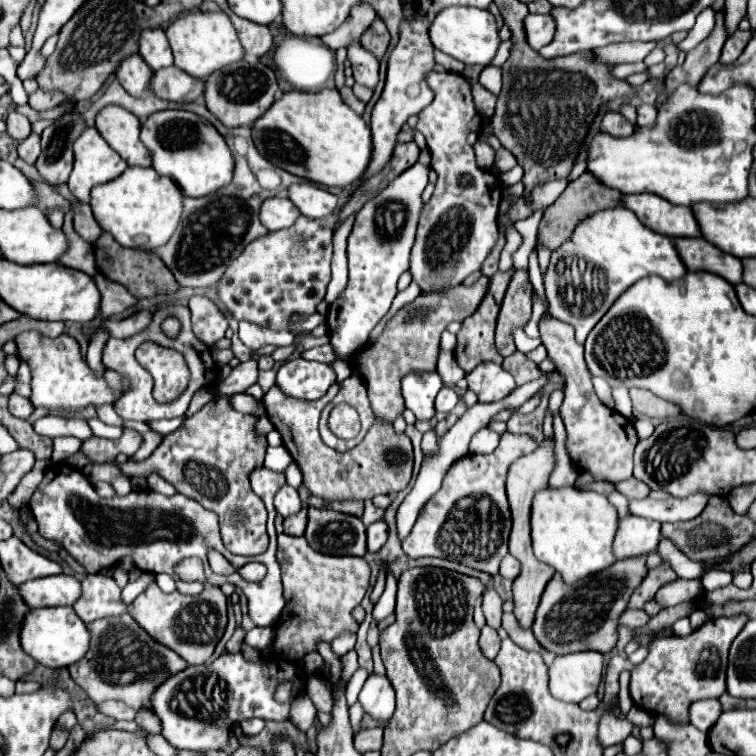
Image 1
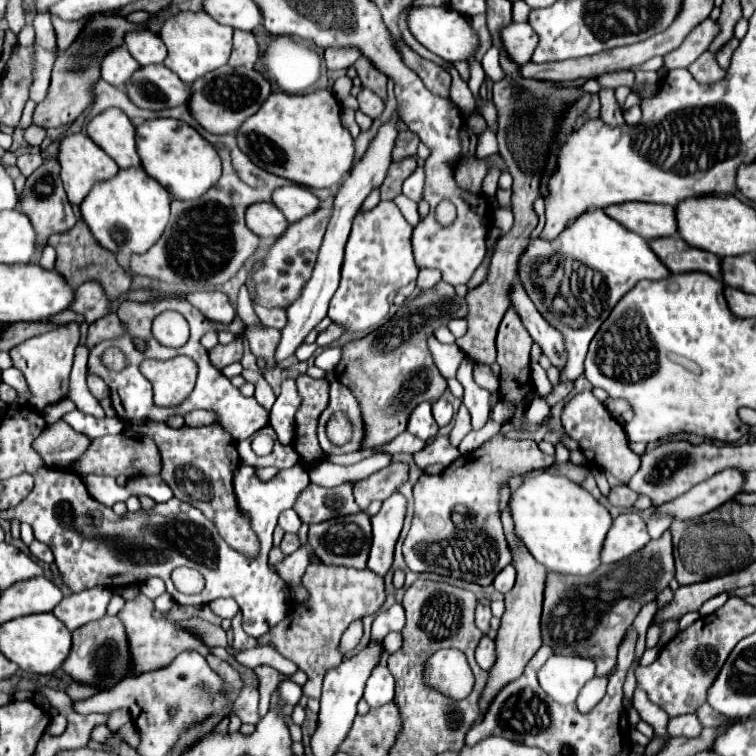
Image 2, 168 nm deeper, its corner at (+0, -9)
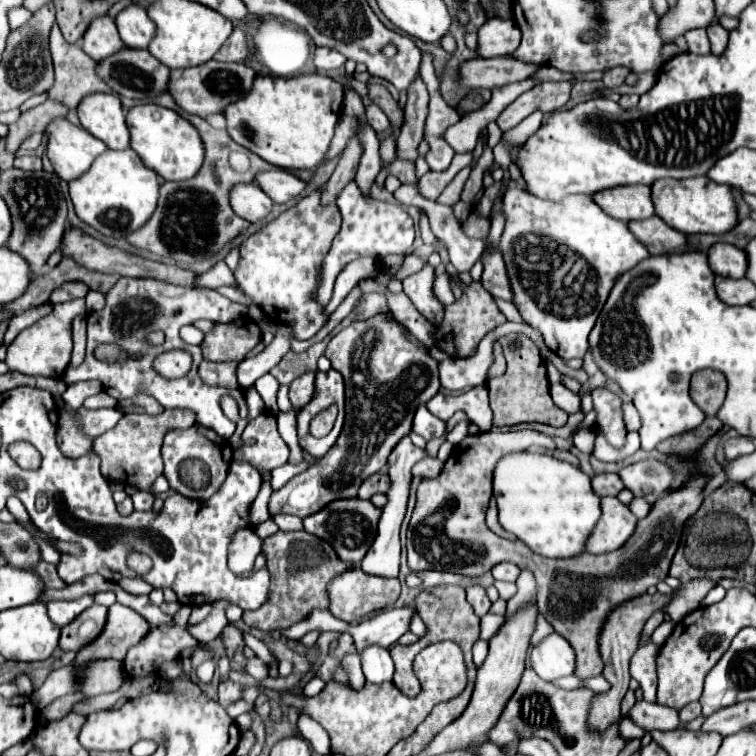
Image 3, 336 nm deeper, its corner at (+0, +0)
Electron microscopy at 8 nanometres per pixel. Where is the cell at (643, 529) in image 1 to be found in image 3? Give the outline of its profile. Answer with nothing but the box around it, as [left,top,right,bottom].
[588,498,638,554]

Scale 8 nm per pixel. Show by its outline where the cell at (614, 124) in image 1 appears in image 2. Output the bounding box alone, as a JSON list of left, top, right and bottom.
[600,89,624,127]

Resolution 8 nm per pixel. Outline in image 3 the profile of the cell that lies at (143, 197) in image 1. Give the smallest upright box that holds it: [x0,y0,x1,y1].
[68,150,158,238]

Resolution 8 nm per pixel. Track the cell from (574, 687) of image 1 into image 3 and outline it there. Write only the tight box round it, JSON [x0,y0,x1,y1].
[530,632,576,680]

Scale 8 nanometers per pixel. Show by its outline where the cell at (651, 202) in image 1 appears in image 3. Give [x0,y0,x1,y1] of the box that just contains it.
[592,186,654,220]

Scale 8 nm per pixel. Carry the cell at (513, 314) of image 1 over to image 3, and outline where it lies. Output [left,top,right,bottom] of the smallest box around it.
[486,334,568,426]

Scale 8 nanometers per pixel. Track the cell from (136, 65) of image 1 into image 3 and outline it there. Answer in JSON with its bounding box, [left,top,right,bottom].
[82,16,124,62]

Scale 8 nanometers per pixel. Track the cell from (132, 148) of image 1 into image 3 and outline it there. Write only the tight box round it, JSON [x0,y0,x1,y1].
[78,94,130,150]

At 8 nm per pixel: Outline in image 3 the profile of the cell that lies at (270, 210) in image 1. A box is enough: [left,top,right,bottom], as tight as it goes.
[230,184,272,222]

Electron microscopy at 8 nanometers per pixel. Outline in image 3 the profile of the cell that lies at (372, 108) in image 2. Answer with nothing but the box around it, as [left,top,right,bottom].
[366,104,390,134]

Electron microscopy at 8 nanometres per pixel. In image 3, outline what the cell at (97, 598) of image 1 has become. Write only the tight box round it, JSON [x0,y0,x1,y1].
[48,596,94,626]

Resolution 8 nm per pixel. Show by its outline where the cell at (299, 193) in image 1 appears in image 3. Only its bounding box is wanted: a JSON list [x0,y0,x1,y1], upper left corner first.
[256,168,304,204]

